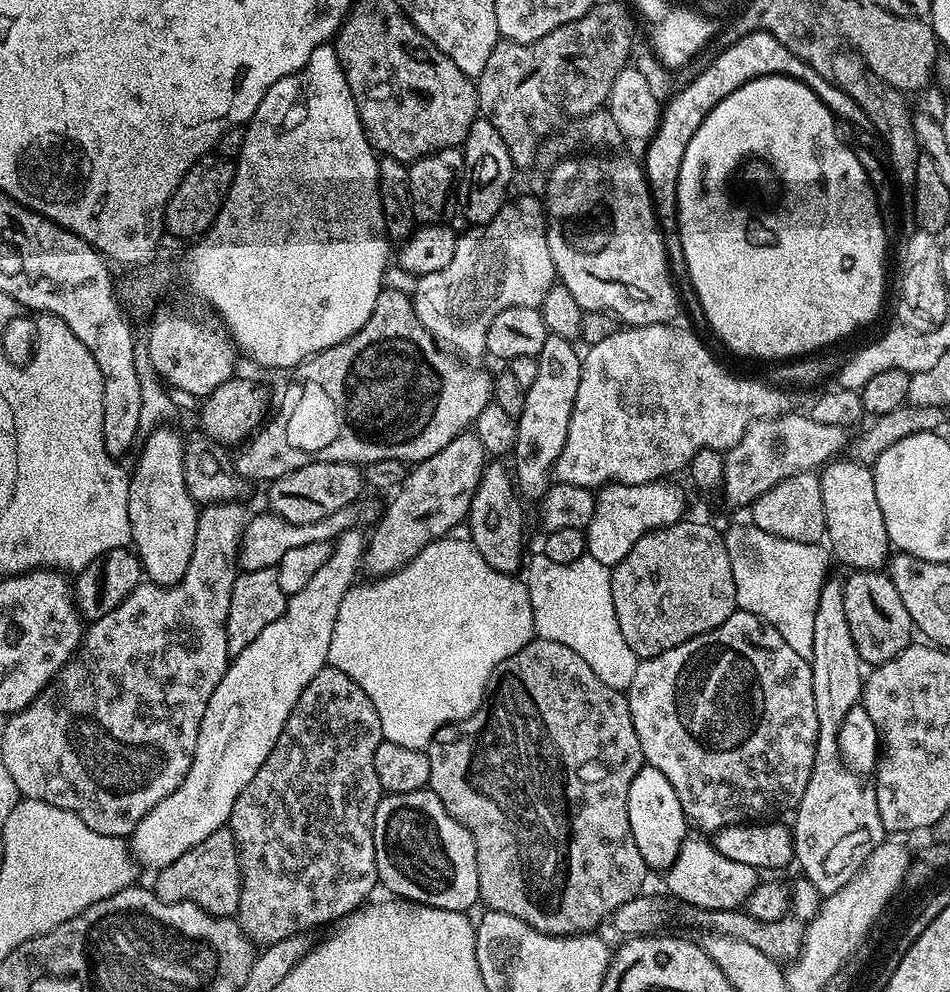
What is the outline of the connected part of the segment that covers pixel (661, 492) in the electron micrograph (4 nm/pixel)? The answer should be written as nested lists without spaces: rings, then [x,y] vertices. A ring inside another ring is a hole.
[[[661,478],[646,484],[603,485],[593,499],[585,525],[585,553],[609,568],[616,566],[633,549],[638,538],[654,529],[676,524],[685,515],[686,500],[673,481]]]

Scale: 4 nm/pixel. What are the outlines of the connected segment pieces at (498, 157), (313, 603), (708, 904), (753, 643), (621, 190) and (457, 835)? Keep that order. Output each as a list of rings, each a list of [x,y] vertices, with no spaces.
[[[478,118],[466,134],[462,151],[464,174],[460,178],[458,189],[458,212],[469,220],[467,222],[469,225],[485,224],[494,218],[494,214],[498,214],[498,210],[505,204],[509,195],[508,183],[514,175],[510,150],[506,150],[506,142],[502,142],[498,130],[494,130],[494,126],[490,126],[488,120]]]
[[[353,526],[336,537],[326,566],[321,566],[318,574],[310,578],[306,590],[298,590],[298,594],[289,596],[282,618],[278,618],[278,622],[270,622],[270,626],[266,626],[266,630],[250,642],[250,646],[231,657],[226,674],[222,674],[218,686],[214,686],[214,694],[210,694],[210,702],[206,702],[206,714],[202,714],[202,726],[198,730],[198,746],[186,778],[182,778],[172,794],[151,808],[132,832],[130,851],[137,865],[144,867],[145,864],[151,870],[170,866],[174,858],[182,858],[186,850],[198,846],[198,842],[210,838],[214,830],[227,825],[234,802],[238,802],[238,794],[246,790],[250,778],[258,774],[262,762],[266,762],[270,750],[274,750],[274,742],[278,742],[278,734],[282,734],[282,726],[286,726],[286,718],[290,710],[294,710],[294,702],[298,702],[310,678],[328,664],[330,634],[334,634],[338,606],[349,588],[357,583],[356,571],[359,573],[362,568],[366,536],[358,529]]]
[[[689,838],[678,850],[678,856],[663,873],[668,888],[684,904],[689,904],[692,910],[730,911],[739,909],[747,903],[750,894],[758,883],[757,869],[745,866],[743,862],[734,862],[718,854],[711,839]]]
[[[739,610],[730,614],[722,626],[710,630],[706,634],[698,634],[682,646],[674,646],[649,660],[640,660],[637,673],[626,691],[630,718],[634,722],[634,730],[638,730],[638,742],[642,746],[642,754],[647,767],[662,770],[666,774],[666,782],[674,786],[674,794],[678,794],[678,802],[682,802],[682,810],[690,821],[693,829],[701,828],[701,833],[715,834],[731,824],[746,824],[760,822],[765,818],[772,818],[775,812],[795,809],[800,803],[802,794],[806,790],[806,782],[810,782],[810,770],[814,770],[814,754],[816,753],[816,739],[818,738],[818,710],[814,710],[814,678],[809,657],[796,653],[786,643],[786,638],[774,630],[762,618],[752,612]]]
[[[627,154],[621,156],[568,156],[565,160],[560,160],[552,168],[552,173],[548,176],[548,185],[544,188],[542,195],[542,207],[544,209],[544,230],[545,238],[550,250],[550,258],[554,262],[554,270],[559,283],[570,290],[574,297],[574,302],[583,308],[585,313],[609,312],[612,316],[617,316],[624,326],[650,326],[651,324],[670,324],[677,318],[676,311],[681,311],[682,301],[678,295],[678,289],[668,273],[668,259],[664,249],[664,235],[660,233],[660,222],[656,218],[656,210],[652,207],[652,195],[648,189],[648,179],[644,177],[644,170],[639,159]]]
[[[430,790],[381,798],[374,814],[374,854],[379,883],[385,884],[393,897],[463,913],[480,900],[474,838]]]

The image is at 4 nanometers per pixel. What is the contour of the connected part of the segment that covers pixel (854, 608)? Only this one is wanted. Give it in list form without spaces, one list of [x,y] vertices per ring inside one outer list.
[[[853,571],[849,580],[843,581],[844,605],[846,606],[846,622],[850,626],[850,638],[854,638],[854,646],[858,650],[861,661],[865,665],[875,666],[884,664],[890,658],[894,658],[903,648],[908,647],[914,636],[912,619],[906,614],[906,606],[899,596],[898,590],[894,590],[894,582],[889,578],[887,571],[875,572]]]

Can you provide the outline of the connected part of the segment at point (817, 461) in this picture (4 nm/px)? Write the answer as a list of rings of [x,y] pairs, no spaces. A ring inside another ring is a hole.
[[[791,412],[774,419],[755,420],[739,439],[744,444],[744,500],[733,500],[731,507],[746,508],[770,490],[770,487],[792,477],[796,473],[808,472],[831,461],[840,447],[850,442],[849,429],[834,424],[816,422],[807,413]]]

